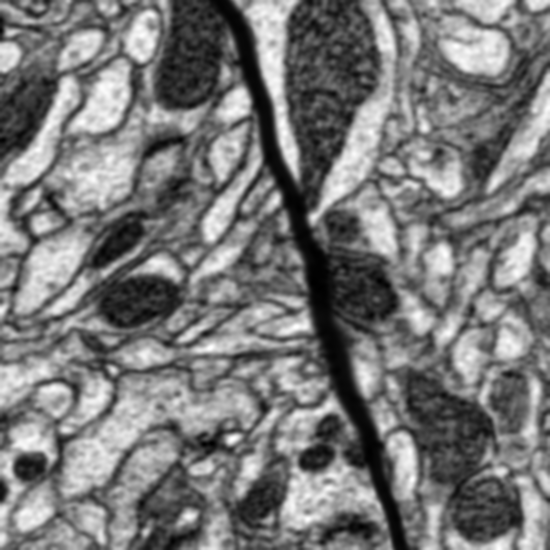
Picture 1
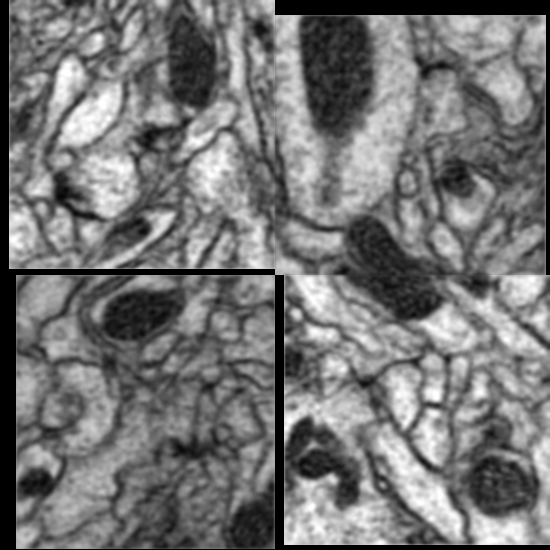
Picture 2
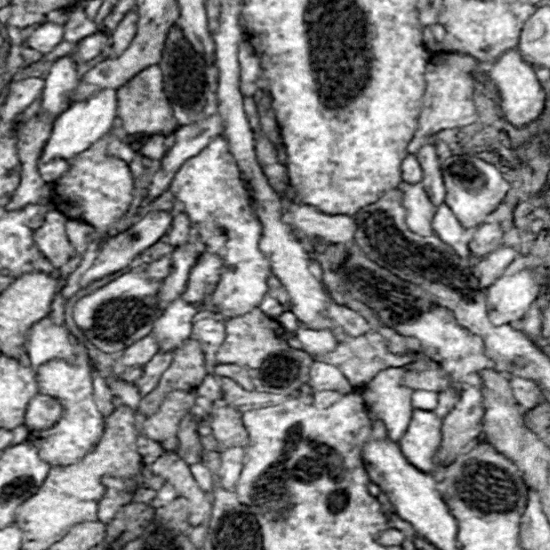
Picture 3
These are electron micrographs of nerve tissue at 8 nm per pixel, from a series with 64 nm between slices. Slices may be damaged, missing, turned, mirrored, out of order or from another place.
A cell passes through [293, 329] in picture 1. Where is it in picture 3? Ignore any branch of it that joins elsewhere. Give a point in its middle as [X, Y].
[313, 341]

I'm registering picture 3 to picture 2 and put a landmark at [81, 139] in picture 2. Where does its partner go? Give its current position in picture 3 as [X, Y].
[72, 145]

